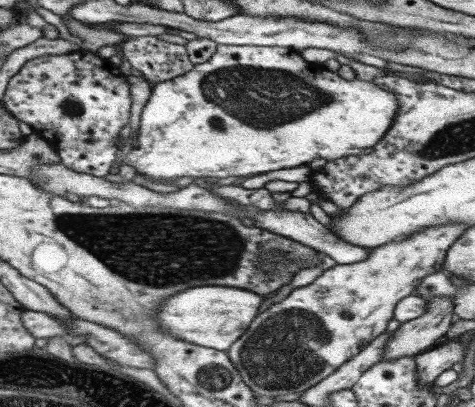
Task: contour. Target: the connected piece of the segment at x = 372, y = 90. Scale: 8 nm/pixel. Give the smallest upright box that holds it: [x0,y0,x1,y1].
[127,45,399,182]

